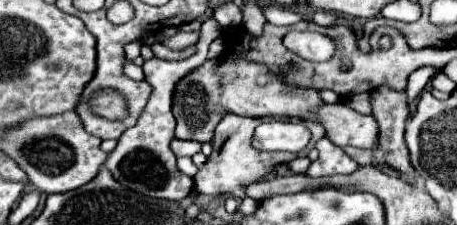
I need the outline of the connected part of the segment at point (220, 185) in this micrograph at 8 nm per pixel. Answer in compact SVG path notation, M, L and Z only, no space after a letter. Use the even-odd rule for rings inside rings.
M225 114L223 116L223 120L215 128L215 136L213 136L213 142L211 142L213 152L207 158L207 162L199 168L199 172L195 174L195 190L197 192L211 194L211 196L233 194L237 198L245 198L243 190L249 184L265 178L279 164L287 164L287 162L291 162L299 156L307 156L309 150L315 146L315 142L325 136L323 128L313 128L311 142L301 152L295 152L295 154L291 154L291 152L263 152L263 150L255 150L251 146L251 138L253 138L253 132L257 128L257 122L259 122L259 118L243 118L243 116L237 116L237 114Z

